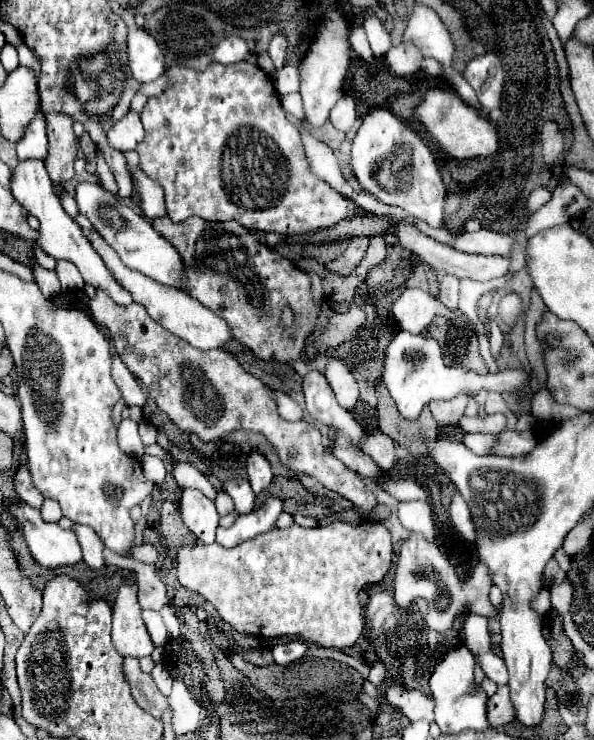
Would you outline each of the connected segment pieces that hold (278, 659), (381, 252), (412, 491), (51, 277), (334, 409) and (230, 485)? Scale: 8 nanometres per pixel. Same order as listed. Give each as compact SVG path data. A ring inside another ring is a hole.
M299 639L285 641L285 643L273 645L271 653L273 653L275 663L279 663L279 665L291 665L293 661L301 659L307 653L307 645L303 641L299 641Z
M371 237L371 243L369 243L369 249L367 249L367 255L361 259L361 263L355 267L355 275L359 275L359 279L365 279L367 273L381 265L383 259L387 255L387 243L385 243L385 237Z
M387 475L387 483L381 483L381 487L399 501L427 501L429 499L427 491L415 479L393 479Z
M35 265L35 277L37 277L39 289L43 291L46 298L52 299L61 291L61 285L55 271L49 271L49 269Z
M309 371L303 377L303 393L305 393L305 403L309 415L319 421L325 427L331 427L335 431L343 431L349 435L351 443L355 447L361 447L365 439L365 431L361 423L347 413L345 409L339 407L333 389L329 387L325 375L321 371Z
M235 479L235 481L225 481L223 483L223 489L225 493L231 495L237 511L243 515L243 513L249 513L255 509L255 493L251 491L251 485L247 483L247 479Z

